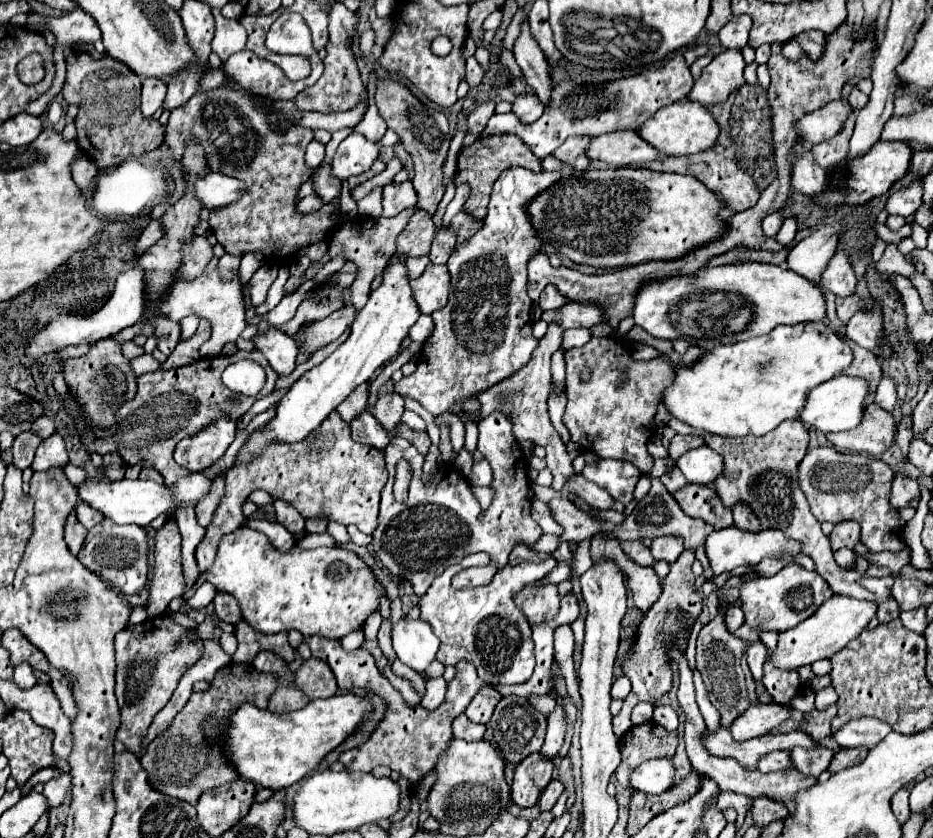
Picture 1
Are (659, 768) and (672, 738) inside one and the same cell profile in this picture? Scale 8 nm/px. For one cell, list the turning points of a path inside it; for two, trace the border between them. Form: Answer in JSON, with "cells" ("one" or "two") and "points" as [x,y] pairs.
{"cells":"two","points":[[629,787],[629,778],[631,772],[634,771],[634,769],[638,767],[638,765],[641,765],[646,761],[654,760],[657,758],[672,759]]}

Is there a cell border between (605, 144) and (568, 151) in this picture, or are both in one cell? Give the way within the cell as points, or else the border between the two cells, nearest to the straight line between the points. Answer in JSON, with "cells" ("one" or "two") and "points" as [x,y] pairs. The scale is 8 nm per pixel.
{"cells":"two","points":[[591,138],[591,141],[587,144],[585,150],[586,157],[588,159],[591,159],[591,162]]}

